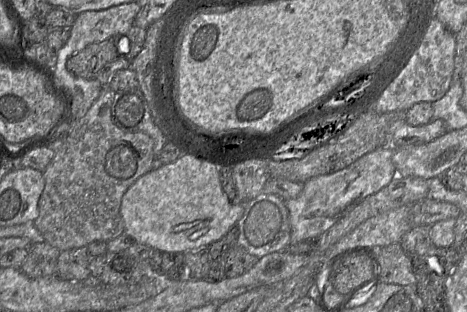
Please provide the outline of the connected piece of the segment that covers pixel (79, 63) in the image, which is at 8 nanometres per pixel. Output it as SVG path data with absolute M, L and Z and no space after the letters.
M114 37L87 45L73 54L66 62L67 69L78 77L95 78L96 73L108 62L118 57Z

